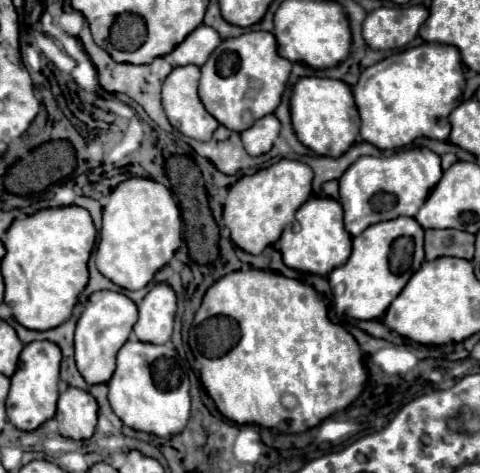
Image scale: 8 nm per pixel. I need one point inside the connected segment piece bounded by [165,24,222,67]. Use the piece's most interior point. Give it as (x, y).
(199, 44)

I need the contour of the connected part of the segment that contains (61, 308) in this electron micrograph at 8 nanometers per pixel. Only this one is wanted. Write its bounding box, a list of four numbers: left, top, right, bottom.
[2,206,96,330]

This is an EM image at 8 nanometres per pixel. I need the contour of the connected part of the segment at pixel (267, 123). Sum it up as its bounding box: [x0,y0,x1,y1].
[240,114,280,156]

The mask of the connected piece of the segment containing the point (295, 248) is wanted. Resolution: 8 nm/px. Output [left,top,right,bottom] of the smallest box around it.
[278,196,352,276]

